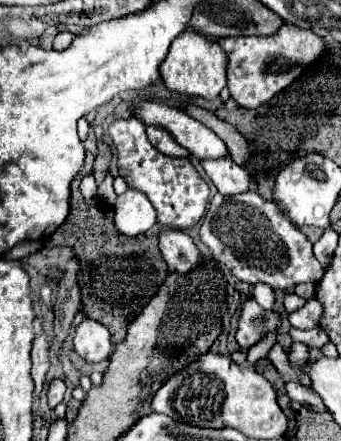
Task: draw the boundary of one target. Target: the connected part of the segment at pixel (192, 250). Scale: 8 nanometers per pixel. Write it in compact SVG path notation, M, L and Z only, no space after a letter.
M164 229L160 233L160 253L170 273L184 275L200 263L200 251L184 231Z

